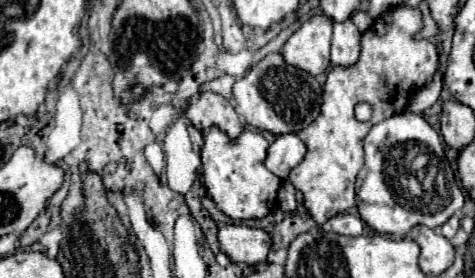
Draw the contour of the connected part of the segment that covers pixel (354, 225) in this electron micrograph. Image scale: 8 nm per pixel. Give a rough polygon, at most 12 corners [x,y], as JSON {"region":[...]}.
{"region":[[338,214],[322,230],[342,236],[360,236],[360,216]]}

